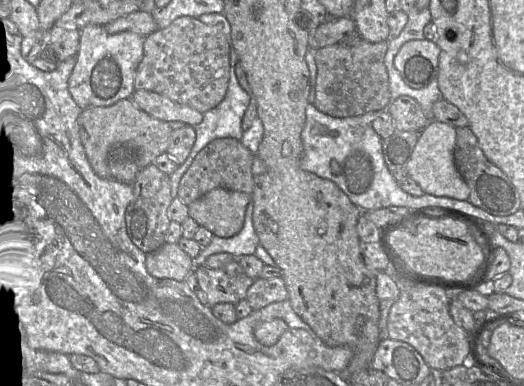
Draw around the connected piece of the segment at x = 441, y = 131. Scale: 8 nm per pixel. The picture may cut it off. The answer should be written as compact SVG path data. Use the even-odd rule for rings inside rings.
M430 121L420 132L419 140L408 163L408 174L426 193L457 200L468 200L470 189L454 162L456 128L450 124Z

